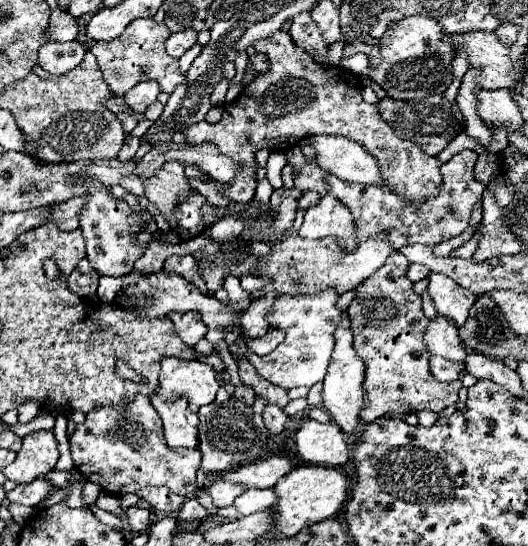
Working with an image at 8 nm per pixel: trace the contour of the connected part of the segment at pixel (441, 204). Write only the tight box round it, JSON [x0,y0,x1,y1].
[328,150,484,250]

